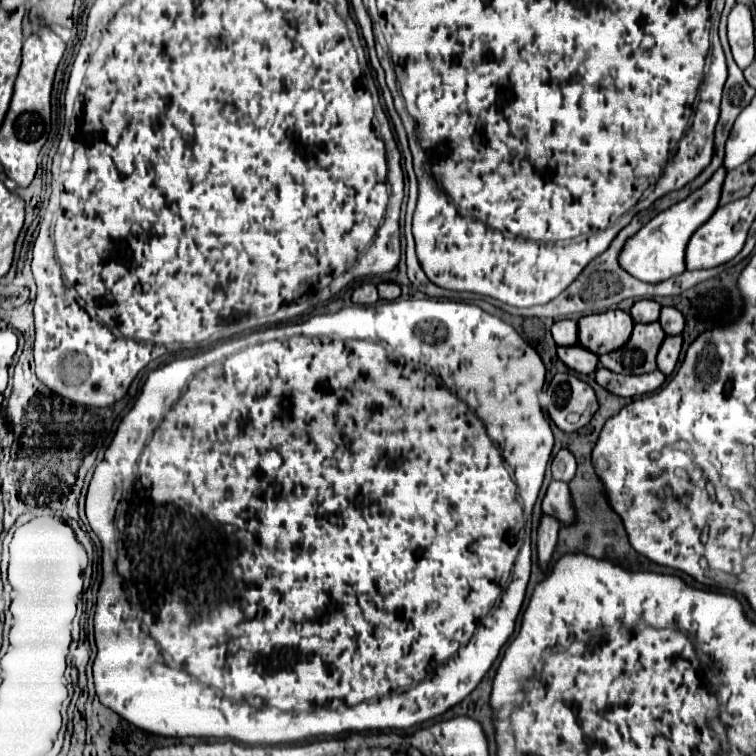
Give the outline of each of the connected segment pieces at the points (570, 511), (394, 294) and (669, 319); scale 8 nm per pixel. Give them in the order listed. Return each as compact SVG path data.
M552 480L546 496L542 500L542 510L546 514L554 514L562 524L572 524L574 522L574 508L572 508L572 498L566 482Z
M380 282L378 294L380 294L382 300L396 300L400 296L400 286L394 284L394 282Z
M666 306L662 308L662 314L660 314L660 320L658 320L664 328L664 332L668 336L674 336L674 334L682 334L684 330L684 316L680 310L676 310L674 306Z

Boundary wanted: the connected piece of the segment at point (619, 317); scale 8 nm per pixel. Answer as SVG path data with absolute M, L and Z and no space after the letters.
M622 310L582 316L578 320L578 342L596 356L608 354L628 342L632 328L632 316Z

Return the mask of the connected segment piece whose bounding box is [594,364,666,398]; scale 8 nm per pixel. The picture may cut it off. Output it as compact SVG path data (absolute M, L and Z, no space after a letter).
M600 364L594 372L594 378L602 388L606 388L608 392L622 396L622 398L632 398L632 396L642 396L642 394L654 392L666 380L666 376L660 370L642 374L642 376L624 376L624 374L616 374Z

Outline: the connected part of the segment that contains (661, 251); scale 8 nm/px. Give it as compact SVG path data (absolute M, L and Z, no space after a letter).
M718 168L714 176L698 190L694 190L686 200L670 206L668 210L660 212L656 218L652 218L646 226L642 226L622 248L620 254L620 266L628 270L632 276L644 282L664 282L672 276L678 276L686 270L686 244L690 236L714 214L720 202L722 184L726 178L726 168Z

